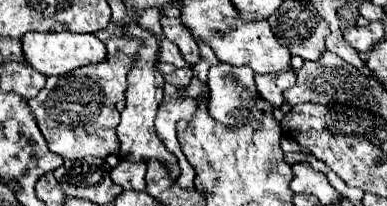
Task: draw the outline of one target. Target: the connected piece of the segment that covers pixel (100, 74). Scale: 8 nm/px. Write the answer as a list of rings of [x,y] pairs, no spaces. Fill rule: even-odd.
[[[115,36],[107,40],[107,60],[101,64],[83,66],[63,74],[59,78],[47,78],[43,90],[29,100],[29,106],[39,122],[39,130],[51,152],[63,160],[81,160],[87,156],[107,158],[109,154],[121,156],[119,138],[115,128],[119,126],[119,112],[115,104],[125,98],[127,72],[133,66],[133,56],[139,50],[135,38]]]

